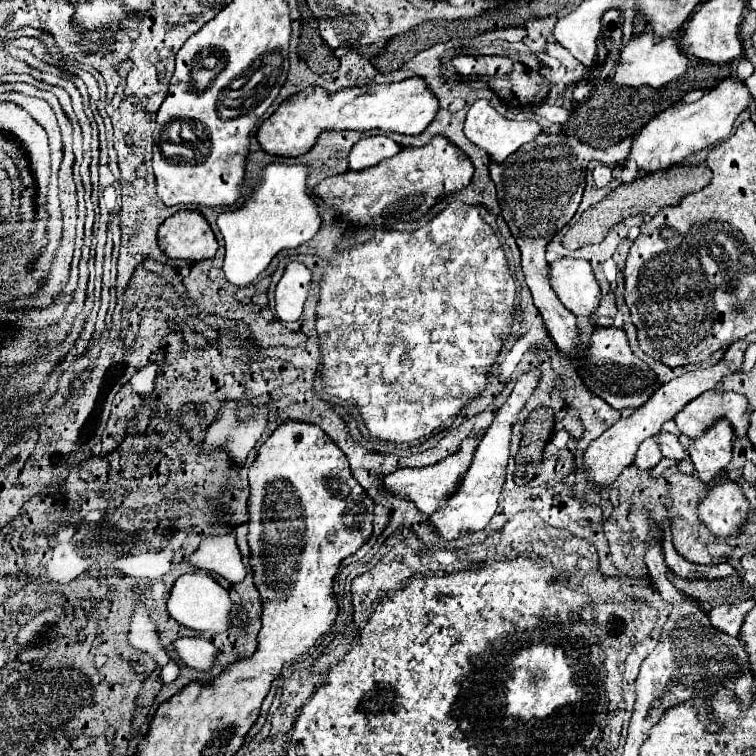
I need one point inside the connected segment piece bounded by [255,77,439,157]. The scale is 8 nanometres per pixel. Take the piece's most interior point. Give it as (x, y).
(409, 106)

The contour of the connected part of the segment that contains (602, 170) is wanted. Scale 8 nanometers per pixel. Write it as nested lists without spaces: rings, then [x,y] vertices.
[[[599,163],[595,169],[593,169],[593,179],[595,179],[595,185],[597,187],[603,187],[611,181],[611,167]]]

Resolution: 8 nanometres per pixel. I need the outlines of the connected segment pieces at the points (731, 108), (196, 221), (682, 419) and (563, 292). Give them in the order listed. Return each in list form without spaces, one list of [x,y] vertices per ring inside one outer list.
[[[727,77],[715,89],[707,91],[699,101],[675,103],[657,117],[653,117],[649,125],[645,125],[639,133],[635,133],[627,159],[635,161],[637,169],[643,173],[655,173],[657,169],[665,171],[673,165],[679,165],[691,151],[699,151],[723,141],[731,133],[735,119],[745,109],[749,109],[749,103],[751,93],[747,85],[733,77]]]
[[[177,211],[157,233],[157,243],[169,259],[201,261],[217,253],[217,239],[211,225],[199,211]]]
[[[705,391],[697,399],[689,401],[681,413],[677,413],[675,423],[679,431],[687,437],[699,437],[703,429],[707,429],[717,419],[727,419],[739,437],[747,435],[749,417],[745,415],[747,399],[739,393],[715,393]]]
[[[559,259],[551,263],[549,283],[559,301],[575,315],[589,317],[599,307],[599,285],[585,259]]]

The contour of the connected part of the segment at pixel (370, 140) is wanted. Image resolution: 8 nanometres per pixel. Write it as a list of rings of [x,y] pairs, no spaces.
[[[385,135],[365,137],[353,145],[353,149],[349,153],[349,169],[353,169],[353,171],[369,169],[369,167],[381,163],[383,159],[393,157],[399,149],[401,147]]]

